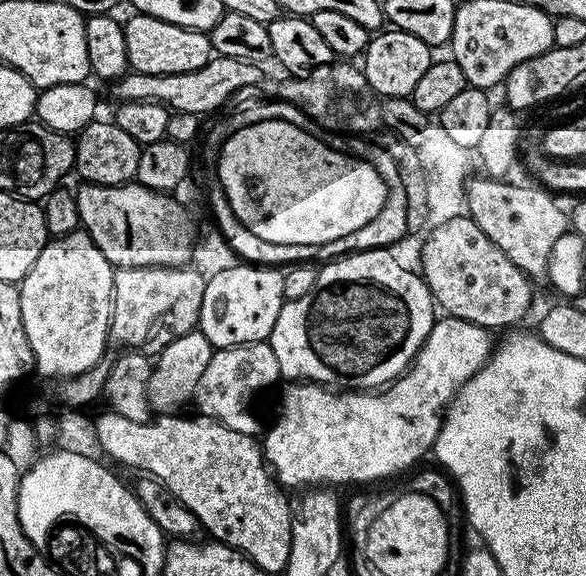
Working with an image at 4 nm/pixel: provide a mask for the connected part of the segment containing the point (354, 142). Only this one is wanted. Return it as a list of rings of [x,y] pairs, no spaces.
[[[339,133],[334,136],[333,143],[336,148],[346,151],[354,159],[364,159],[366,163],[372,163],[378,169],[381,177],[387,182],[387,200],[381,209],[381,213],[377,213],[377,217],[373,217],[373,221],[369,221],[369,225],[361,225],[361,229],[357,229],[337,241],[323,243],[323,251],[315,251],[316,260],[330,261],[336,257],[342,257],[356,251],[377,251],[394,248],[394,243],[401,242],[403,238],[407,239],[409,235],[406,229],[408,210],[406,208],[405,188],[401,185],[396,162],[380,146],[371,143],[370,138],[367,137]]]

